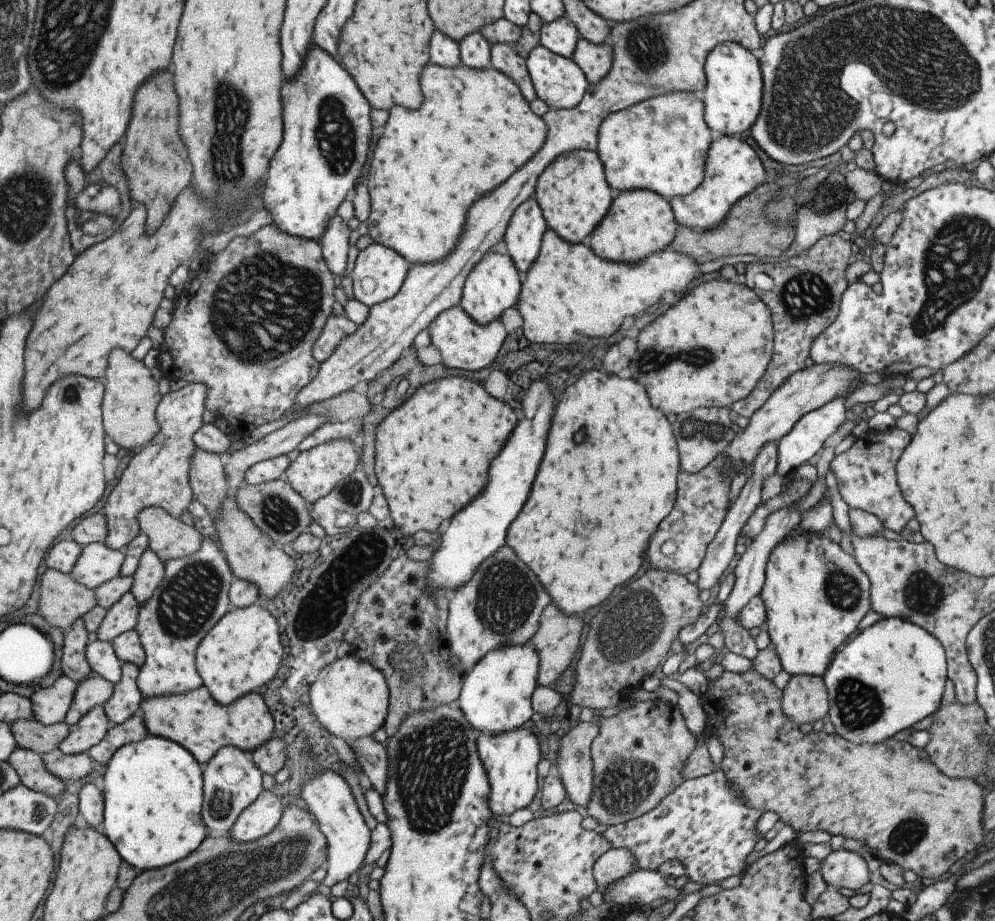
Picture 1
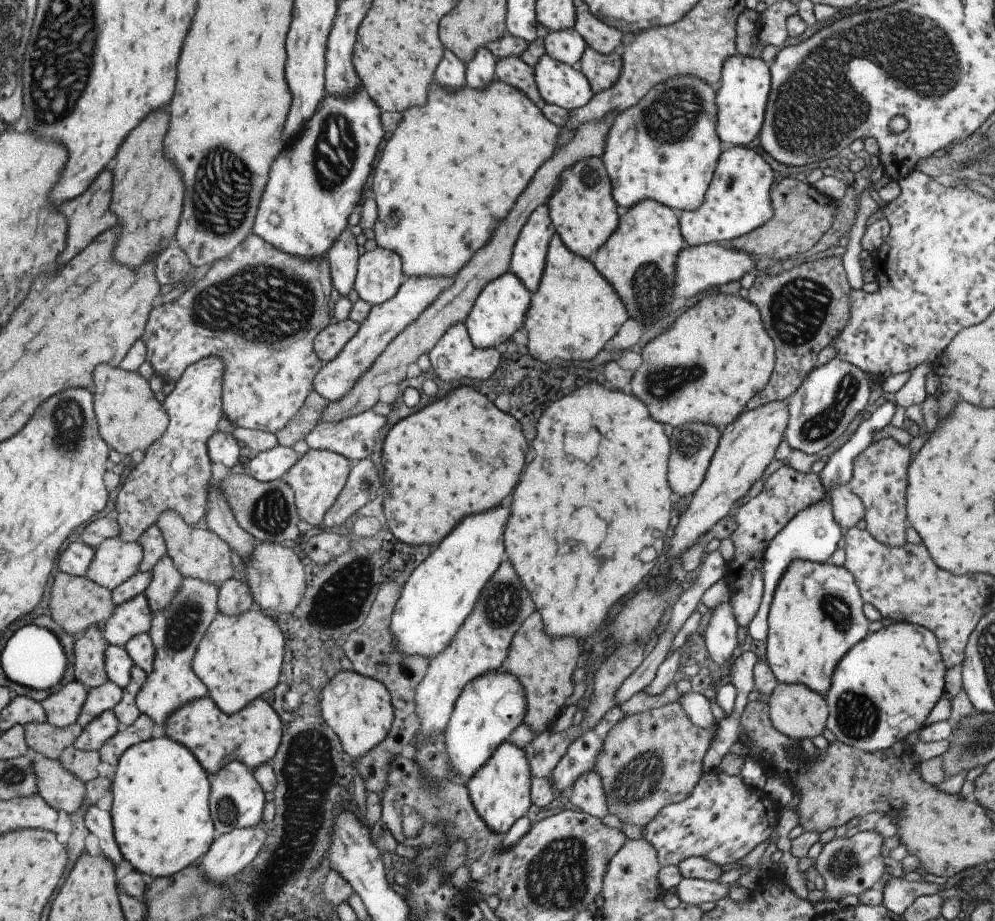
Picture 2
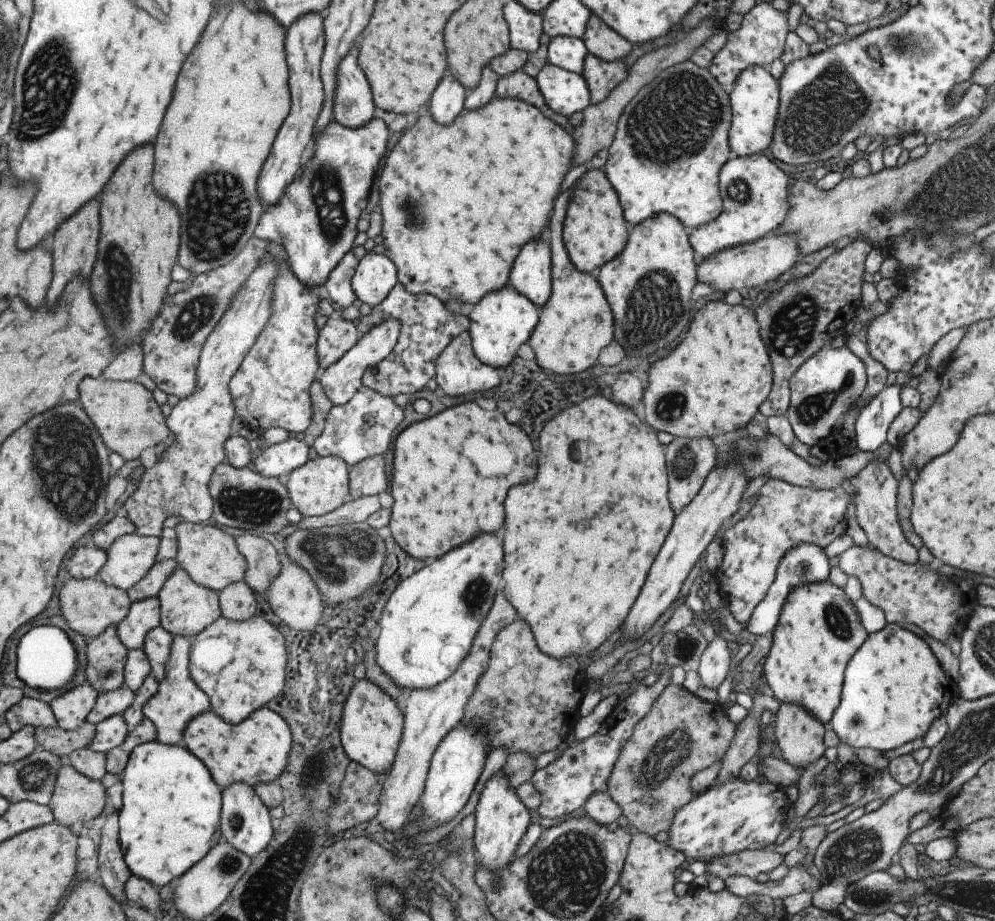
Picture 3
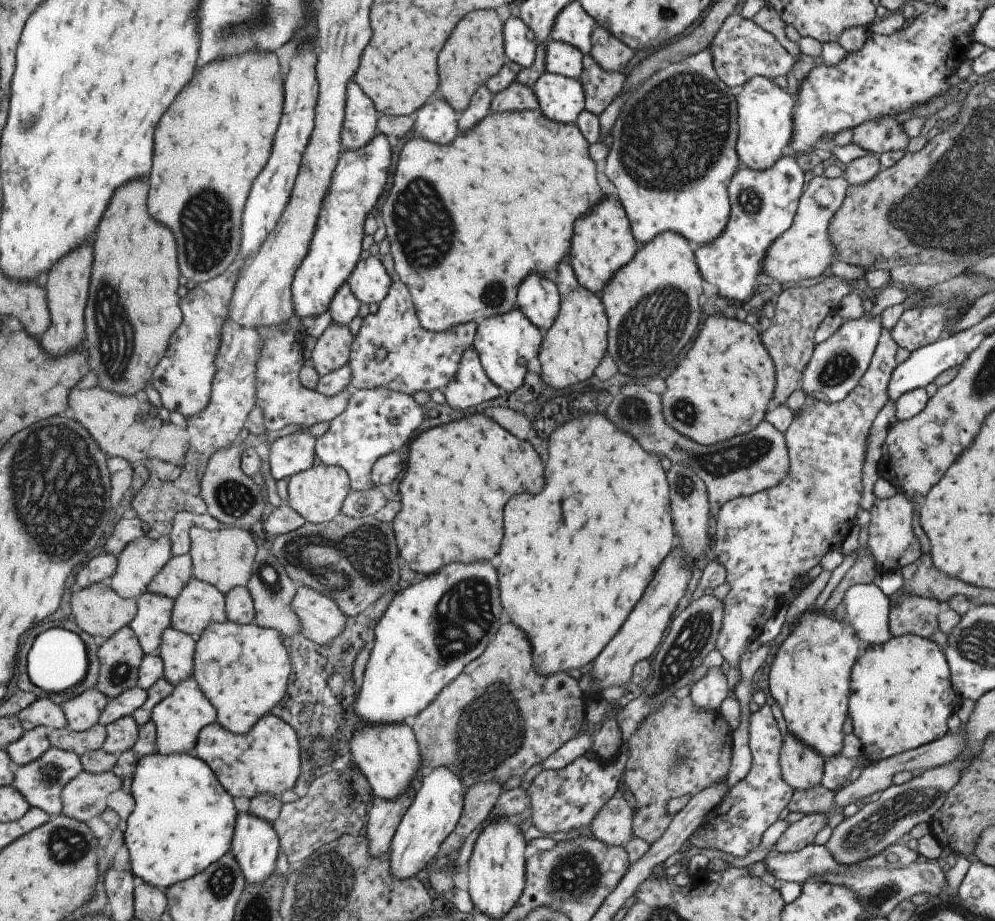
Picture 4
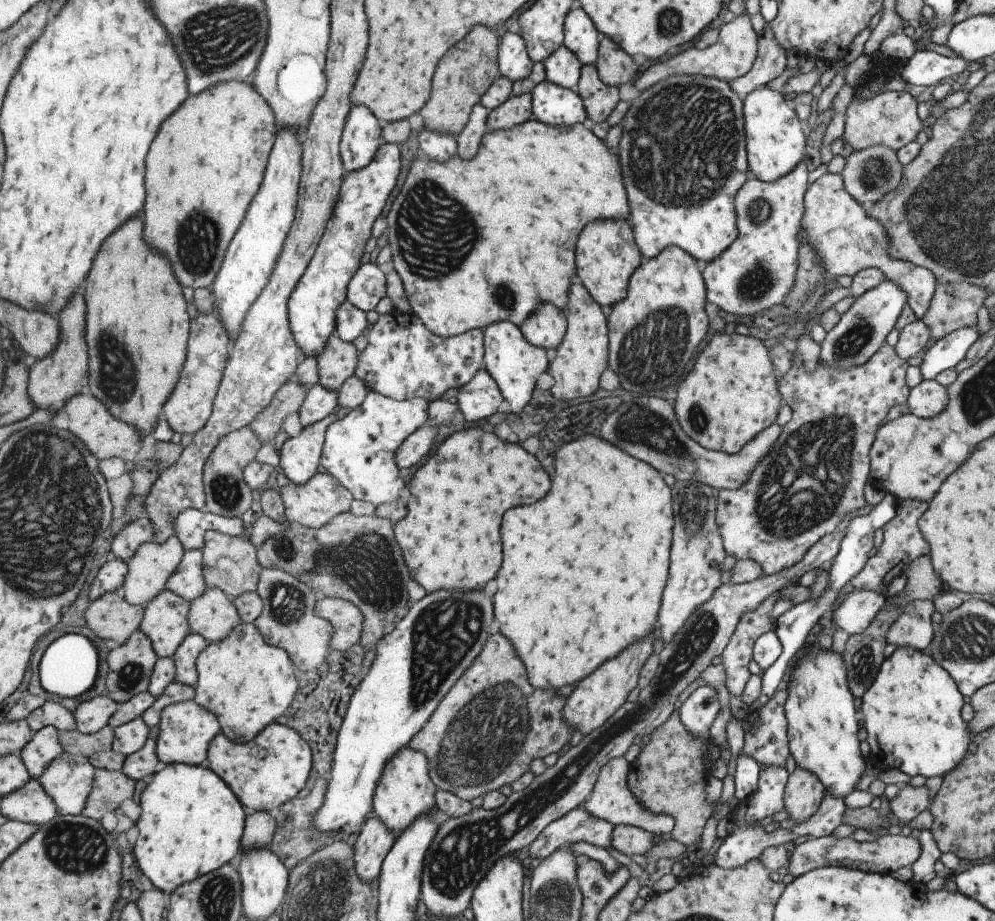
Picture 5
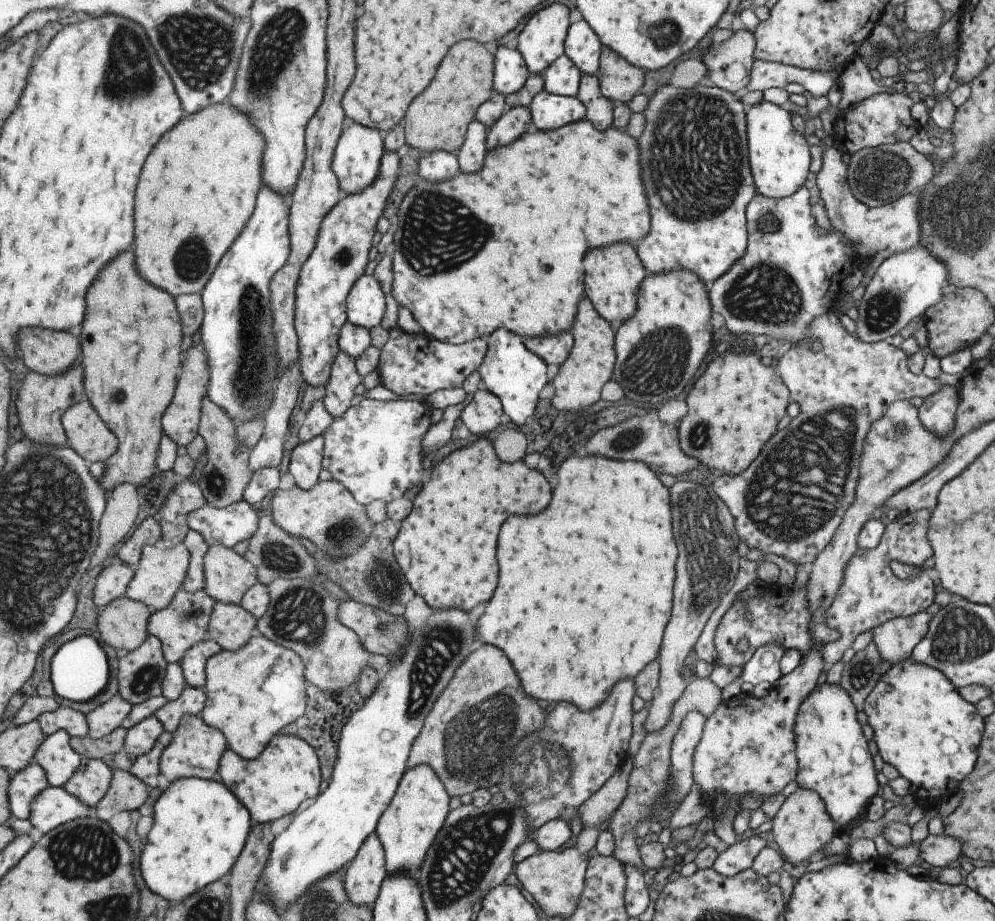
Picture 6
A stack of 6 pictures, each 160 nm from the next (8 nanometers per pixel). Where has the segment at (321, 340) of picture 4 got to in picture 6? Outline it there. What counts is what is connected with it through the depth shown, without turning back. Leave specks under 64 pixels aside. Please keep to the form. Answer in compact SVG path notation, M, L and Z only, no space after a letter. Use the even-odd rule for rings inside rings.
M338 351L331 363L321 401L333 419L340 417L350 407L354 389L362 382L354 362L352 356Z

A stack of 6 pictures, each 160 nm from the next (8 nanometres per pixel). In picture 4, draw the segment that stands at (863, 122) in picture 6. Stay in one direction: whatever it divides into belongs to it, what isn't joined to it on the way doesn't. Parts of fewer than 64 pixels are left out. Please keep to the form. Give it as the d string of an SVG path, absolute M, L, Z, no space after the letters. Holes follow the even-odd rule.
M889 115L888 117L880 117L873 121L867 121L855 128L852 128L852 143L860 146L862 149L873 152L875 156L878 156L882 152L889 150L906 150L908 137L901 131L901 124L897 124L894 120L895 115Z

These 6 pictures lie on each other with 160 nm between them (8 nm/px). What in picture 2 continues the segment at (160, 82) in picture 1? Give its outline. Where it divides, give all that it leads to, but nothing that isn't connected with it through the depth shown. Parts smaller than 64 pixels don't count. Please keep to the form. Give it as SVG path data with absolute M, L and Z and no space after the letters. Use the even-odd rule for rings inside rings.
M153 112L145 116L133 132L129 132L115 154L113 166L113 200L109 210L119 218L123 226L117 238L117 246L113 248L113 258L127 266L137 268L147 256L161 250L171 242L175 234L181 198L183 198L183 182L179 170L163 156L161 140L167 130L167 112Z

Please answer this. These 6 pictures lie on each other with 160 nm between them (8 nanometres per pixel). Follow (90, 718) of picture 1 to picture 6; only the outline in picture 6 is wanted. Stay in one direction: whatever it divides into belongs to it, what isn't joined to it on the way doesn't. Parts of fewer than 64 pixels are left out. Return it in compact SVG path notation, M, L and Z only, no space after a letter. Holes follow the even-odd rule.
M153 715L148 716L126 730L123 751L132 758L147 754L161 732L163 730L159 721Z

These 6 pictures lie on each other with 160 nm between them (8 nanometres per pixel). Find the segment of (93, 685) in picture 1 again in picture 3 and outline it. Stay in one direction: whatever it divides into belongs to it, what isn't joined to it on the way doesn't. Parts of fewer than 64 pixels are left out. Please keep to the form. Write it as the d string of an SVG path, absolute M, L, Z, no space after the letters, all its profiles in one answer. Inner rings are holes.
M125 685L115 690L99 693L85 721L94 725L108 716L120 715L133 702L133 699L134 692L131 692Z

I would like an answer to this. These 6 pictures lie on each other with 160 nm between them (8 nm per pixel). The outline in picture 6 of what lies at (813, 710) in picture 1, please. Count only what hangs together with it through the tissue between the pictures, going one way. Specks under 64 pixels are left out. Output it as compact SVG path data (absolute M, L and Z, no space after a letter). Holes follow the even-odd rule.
M798 786L793 793L784 798L772 817L772 829L768 836L773 837L783 860L799 864L806 858L816 859L835 832L834 822L827 814L820 796L815 791L808 791Z

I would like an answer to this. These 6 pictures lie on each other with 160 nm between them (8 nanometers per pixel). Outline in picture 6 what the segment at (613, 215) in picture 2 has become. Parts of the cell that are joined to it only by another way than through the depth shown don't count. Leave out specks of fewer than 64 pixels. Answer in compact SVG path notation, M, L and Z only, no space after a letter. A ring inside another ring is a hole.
M609 244L607 248L587 250L583 256L583 270L585 270L583 280L585 296L591 301L597 314L613 328L630 319L635 312L639 285L647 274L635 247L629 244Z

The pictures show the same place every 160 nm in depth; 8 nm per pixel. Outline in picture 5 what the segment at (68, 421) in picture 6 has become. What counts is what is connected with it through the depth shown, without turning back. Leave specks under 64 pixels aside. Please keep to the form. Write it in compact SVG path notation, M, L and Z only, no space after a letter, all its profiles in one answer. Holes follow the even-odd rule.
M79 394L75 400L67 400L64 410L67 414L67 428L74 433L79 440L91 448L91 454L96 460L107 460L107 458L121 458L124 462L131 462L139 448L141 448L142 436L136 431L131 423L124 423L121 419L111 416L99 400L93 400L91 394Z

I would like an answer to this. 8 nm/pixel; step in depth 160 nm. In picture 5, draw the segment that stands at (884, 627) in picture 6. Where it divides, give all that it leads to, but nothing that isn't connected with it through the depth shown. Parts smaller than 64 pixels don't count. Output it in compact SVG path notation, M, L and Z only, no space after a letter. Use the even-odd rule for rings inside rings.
M932 599L909 601L886 632L888 648L910 646L927 651L933 635L933 612Z

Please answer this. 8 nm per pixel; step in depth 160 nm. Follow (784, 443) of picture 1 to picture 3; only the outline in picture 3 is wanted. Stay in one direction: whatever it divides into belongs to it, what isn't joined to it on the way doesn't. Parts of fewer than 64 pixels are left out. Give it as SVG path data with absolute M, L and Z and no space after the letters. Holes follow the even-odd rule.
M847 347L823 349L811 355L788 380L790 399L784 414L794 437L809 447L825 443L825 438L838 426L840 416L858 400L865 385L864 364Z

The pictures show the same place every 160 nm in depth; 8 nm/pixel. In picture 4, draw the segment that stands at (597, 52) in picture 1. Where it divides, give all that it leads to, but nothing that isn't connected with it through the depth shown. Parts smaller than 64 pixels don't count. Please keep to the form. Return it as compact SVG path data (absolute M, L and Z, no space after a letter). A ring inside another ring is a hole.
M587 53L582 56L582 69L577 79L583 87L584 109L597 116L608 107L625 84L622 73L604 71Z

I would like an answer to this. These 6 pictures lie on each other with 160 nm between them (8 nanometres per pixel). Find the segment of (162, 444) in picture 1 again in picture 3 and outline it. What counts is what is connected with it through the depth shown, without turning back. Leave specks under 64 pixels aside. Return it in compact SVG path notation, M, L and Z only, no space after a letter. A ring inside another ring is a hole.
M279 254L264 255L244 280L200 350L193 392L171 401L170 414L164 421L173 441L153 466L144 469L137 488L122 503L138 535L159 537L162 522L167 517L180 517L197 524L212 517L208 482L213 469L225 461L223 443L229 437L229 426L235 415L229 382L271 314L270 284L274 283L277 256Z

